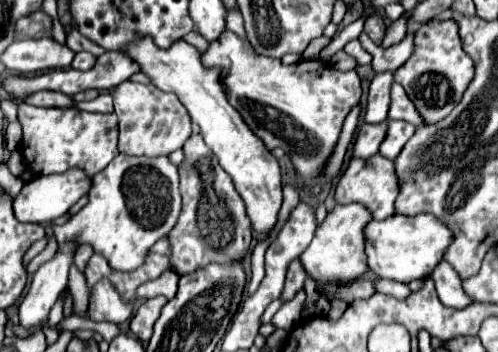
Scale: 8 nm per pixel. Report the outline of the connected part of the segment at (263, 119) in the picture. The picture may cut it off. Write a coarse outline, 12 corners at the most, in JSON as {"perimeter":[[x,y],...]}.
{"perimeter":[[230,30],[202,60],[318,196],[358,74],[284,66]]}

